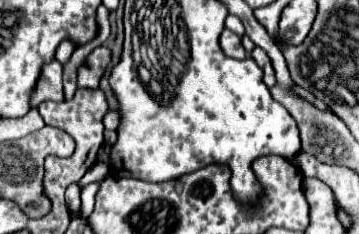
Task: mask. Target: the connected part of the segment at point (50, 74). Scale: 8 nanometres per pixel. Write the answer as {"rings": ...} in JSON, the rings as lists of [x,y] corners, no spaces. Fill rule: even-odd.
{"rings":[[[53,60],[53,64],[45,64],[45,72],[41,72],[39,80],[31,94],[31,103],[38,105],[47,100],[63,102],[63,66]]]}

